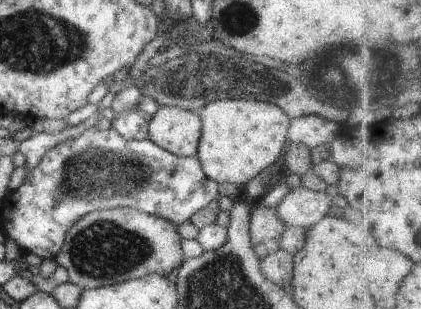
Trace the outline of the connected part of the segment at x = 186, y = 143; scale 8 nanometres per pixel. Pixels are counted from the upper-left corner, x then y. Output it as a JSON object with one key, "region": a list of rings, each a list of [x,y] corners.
{"region":[[[160,106],[151,117],[148,138],[180,157],[195,157],[201,136],[200,116],[192,110]]]}

